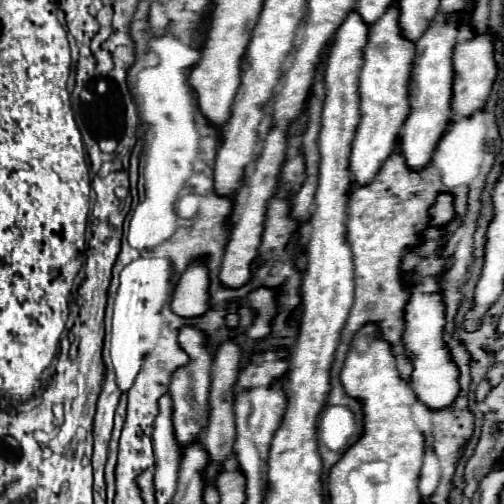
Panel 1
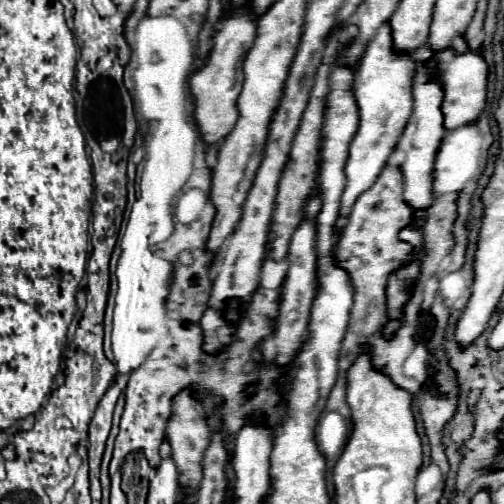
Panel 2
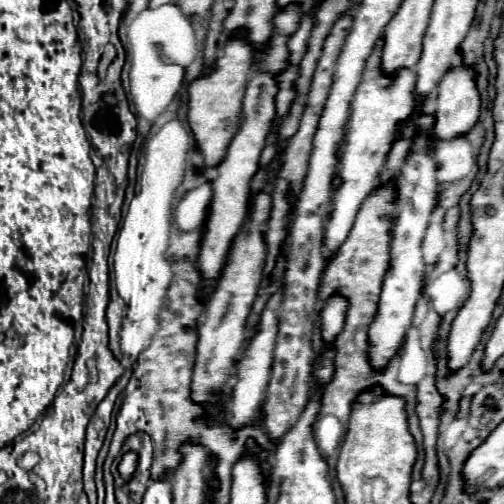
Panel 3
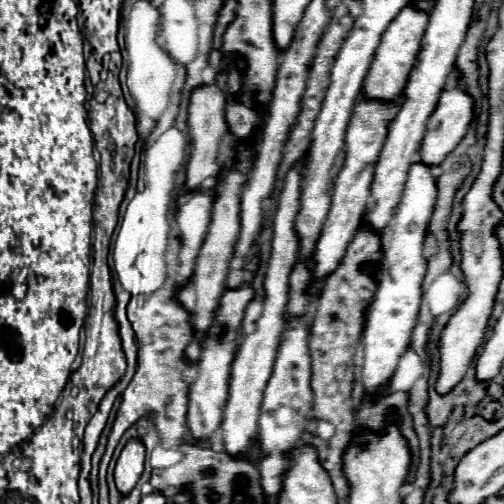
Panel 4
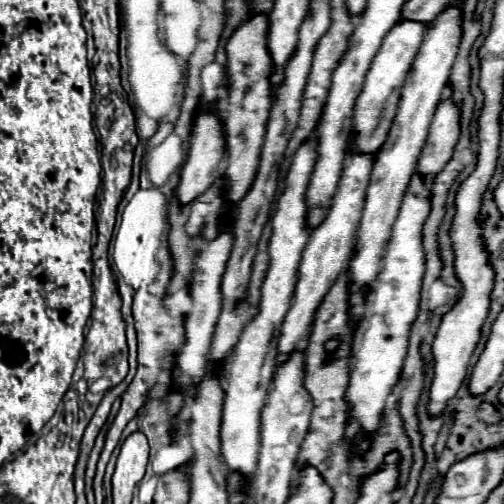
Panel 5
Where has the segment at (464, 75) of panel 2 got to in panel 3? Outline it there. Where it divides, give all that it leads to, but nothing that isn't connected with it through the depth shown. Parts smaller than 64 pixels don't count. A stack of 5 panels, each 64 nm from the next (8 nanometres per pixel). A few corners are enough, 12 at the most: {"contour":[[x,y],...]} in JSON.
{"contour":[[450,68],[436,88],[432,134],[452,140],[480,116],[478,70]]}

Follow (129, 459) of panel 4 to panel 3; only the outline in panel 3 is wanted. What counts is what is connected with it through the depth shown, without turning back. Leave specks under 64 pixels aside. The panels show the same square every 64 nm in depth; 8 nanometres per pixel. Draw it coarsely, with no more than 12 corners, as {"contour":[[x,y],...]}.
{"contour":[[124,454],[120,462],[120,472],[130,476],[136,470],[136,454]]}

